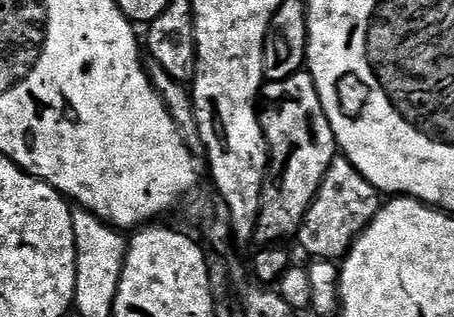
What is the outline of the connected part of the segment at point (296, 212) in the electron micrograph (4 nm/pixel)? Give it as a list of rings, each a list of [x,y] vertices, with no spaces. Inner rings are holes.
[[[298,72],[278,82],[266,81],[259,98],[259,113],[269,145],[269,172],[265,175],[265,187],[261,193],[256,241],[261,244],[281,244],[286,241],[284,238],[292,239],[296,235],[311,200],[315,200],[319,192],[319,184],[323,184],[327,176],[327,168],[331,168],[331,160],[338,157],[339,151],[327,120],[327,112],[323,112],[315,80],[308,72]]]

